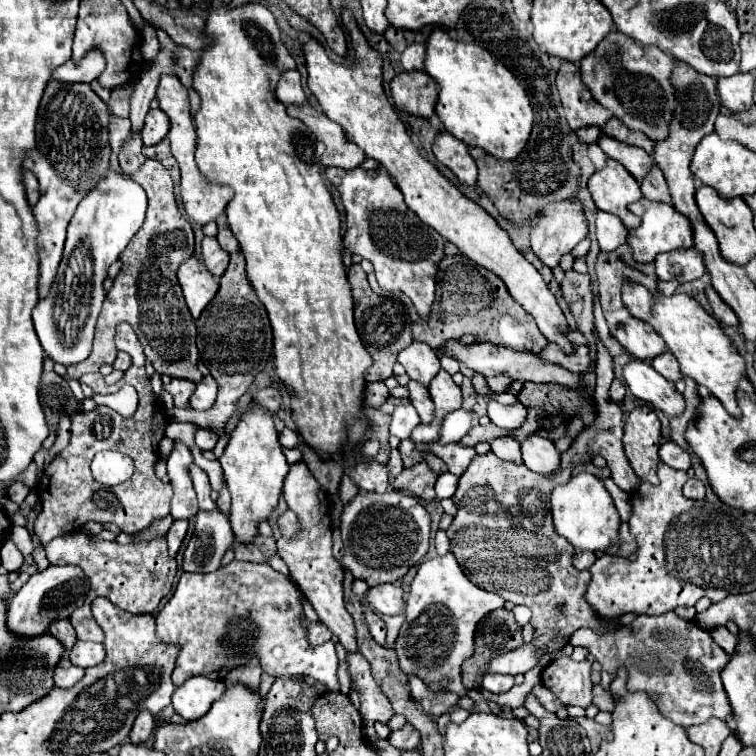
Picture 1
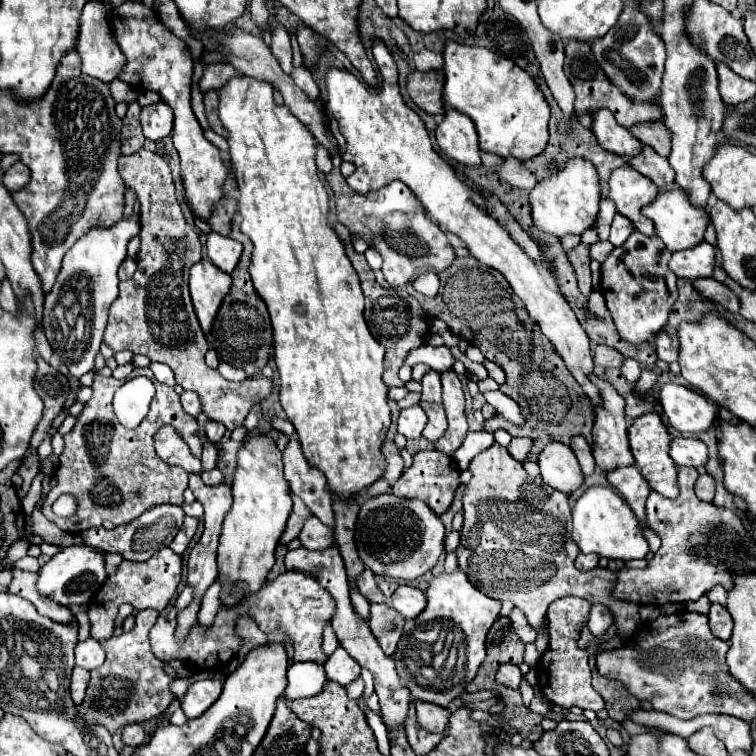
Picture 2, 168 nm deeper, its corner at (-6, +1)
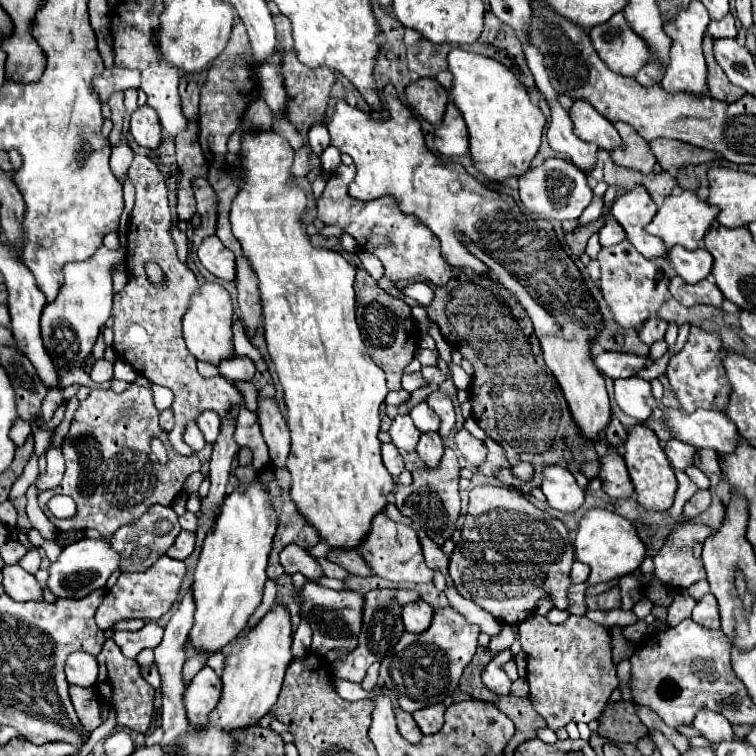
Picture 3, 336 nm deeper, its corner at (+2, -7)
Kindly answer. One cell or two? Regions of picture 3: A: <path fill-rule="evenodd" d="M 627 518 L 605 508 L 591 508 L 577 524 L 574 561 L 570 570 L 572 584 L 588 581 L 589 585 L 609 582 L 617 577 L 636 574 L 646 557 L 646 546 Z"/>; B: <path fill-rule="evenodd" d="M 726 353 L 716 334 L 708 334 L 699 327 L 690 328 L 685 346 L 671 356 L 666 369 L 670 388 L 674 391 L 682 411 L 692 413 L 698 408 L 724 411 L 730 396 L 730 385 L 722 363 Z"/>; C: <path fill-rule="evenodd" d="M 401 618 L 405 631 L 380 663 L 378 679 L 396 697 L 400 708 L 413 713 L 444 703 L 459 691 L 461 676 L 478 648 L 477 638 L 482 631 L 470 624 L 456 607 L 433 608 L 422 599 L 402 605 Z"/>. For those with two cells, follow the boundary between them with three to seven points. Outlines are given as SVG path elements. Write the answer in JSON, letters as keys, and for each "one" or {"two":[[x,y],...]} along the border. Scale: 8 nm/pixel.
{"A":{"two":[[574,559],[582,561],[588,567],[588,580]]},"B":"one","C":{"two":[[434,608],[429,625],[422,631],[405,631]]}}

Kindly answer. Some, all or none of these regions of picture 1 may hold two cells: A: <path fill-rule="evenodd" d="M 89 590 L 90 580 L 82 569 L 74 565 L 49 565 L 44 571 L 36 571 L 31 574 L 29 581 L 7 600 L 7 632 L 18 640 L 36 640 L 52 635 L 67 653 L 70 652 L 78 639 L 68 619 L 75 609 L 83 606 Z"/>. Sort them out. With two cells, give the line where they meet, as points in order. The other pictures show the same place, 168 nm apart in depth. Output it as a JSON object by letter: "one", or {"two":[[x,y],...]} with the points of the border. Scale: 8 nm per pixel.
{"A":{"two":[[67,620],[65,618],[56,620],[49,627],[50,634]]}}

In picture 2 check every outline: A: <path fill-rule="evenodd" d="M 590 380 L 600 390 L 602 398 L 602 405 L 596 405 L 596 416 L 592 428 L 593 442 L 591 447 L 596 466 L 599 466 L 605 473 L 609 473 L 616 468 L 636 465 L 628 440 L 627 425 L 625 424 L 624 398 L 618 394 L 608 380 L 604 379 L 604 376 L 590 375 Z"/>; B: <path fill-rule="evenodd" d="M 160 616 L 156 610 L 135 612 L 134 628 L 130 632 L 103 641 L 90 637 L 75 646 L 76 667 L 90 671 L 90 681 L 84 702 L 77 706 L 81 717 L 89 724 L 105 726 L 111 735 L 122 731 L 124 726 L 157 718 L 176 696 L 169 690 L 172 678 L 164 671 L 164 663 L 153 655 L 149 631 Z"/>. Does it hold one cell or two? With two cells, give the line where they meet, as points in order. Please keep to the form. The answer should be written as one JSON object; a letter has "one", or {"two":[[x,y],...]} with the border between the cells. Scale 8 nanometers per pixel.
{"A":"one","B":{"two":[[100,641],[100,646],[105,652],[105,658],[98,667],[90,671]]}}

